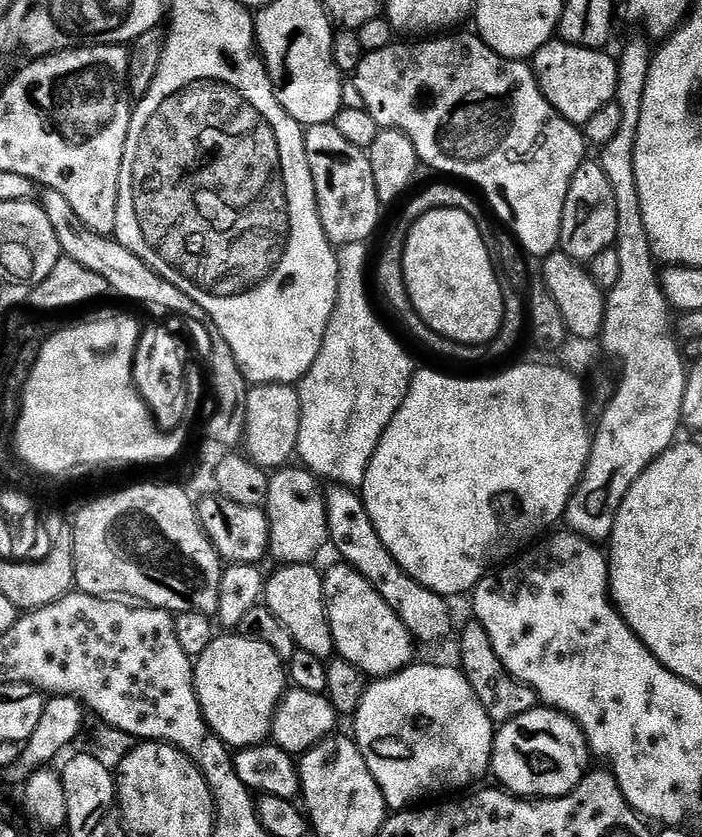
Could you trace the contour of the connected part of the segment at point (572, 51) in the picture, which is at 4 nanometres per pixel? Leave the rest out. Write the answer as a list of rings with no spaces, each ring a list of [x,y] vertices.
[[[553,42],[542,46],[542,50],[531,57],[530,67],[536,74],[542,94],[574,125],[583,126],[602,110],[602,106],[615,101],[618,64],[606,53],[595,48],[580,48],[576,44]]]

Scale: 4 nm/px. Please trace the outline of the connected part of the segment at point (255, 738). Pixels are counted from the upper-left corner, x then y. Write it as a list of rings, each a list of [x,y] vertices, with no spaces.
[[[239,634],[220,635],[210,642],[210,646],[206,646],[206,650],[201,656],[195,657],[192,681],[196,687],[196,697],[208,729],[223,744],[228,745],[232,750],[252,748],[269,739],[272,715],[276,712],[276,707],[280,704],[286,691],[286,664],[266,642]]]

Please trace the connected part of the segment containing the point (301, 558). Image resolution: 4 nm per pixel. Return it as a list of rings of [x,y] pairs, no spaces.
[[[284,466],[271,473],[268,481],[268,547],[267,551],[281,565],[311,564],[329,543],[328,514],[324,506],[321,483],[303,466]]]

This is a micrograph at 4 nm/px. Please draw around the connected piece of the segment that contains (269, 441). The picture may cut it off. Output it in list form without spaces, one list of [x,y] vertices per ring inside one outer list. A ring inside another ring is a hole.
[[[258,384],[247,389],[242,400],[242,452],[249,460],[265,470],[276,470],[293,459],[300,429],[300,394],[287,384]]]

